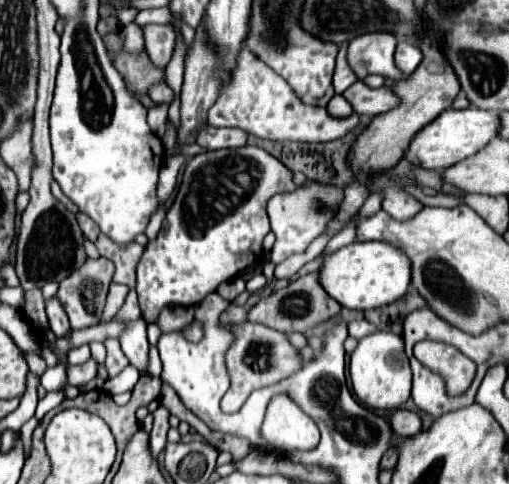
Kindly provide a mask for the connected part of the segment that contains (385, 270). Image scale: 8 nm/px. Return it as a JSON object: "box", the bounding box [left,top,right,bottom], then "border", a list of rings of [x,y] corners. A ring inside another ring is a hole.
{"box":[319,242,411,308],"border":[[[353,242],[323,262],[319,282],[323,282],[327,294],[345,308],[379,308],[407,294],[411,288],[411,260],[403,250],[387,242]]]}

